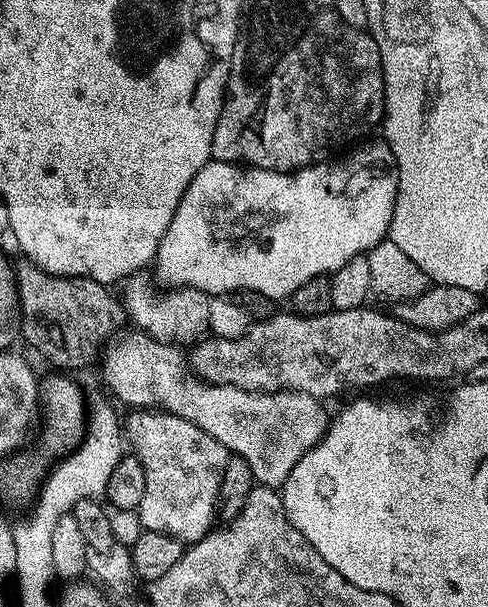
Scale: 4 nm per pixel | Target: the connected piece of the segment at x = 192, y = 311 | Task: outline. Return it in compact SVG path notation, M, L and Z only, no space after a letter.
M139 272L125 279L126 291L121 291L120 301L126 308L127 319L137 329L151 334L161 342L173 342L175 344L197 343L207 337L210 328L210 313L208 304L211 295L205 294L203 290L197 290L191 286L180 286L167 289L166 294L158 295L154 291L155 283L146 279L145 273Z

